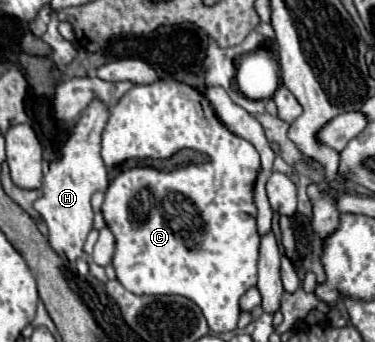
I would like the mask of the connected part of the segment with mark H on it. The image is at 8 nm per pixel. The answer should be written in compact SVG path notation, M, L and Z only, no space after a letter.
M92 102L78 118L72 136L62 148L62 158L50 164L48 174L44 176L42 196L34 202L40 216L48 224L48 242L54 252L62 258L76 260L82 256L82 248L88 232L92 230L92 206L90 198L96 190L108 188L108 174L100 158L100 130L108 120L108 110L102 102Z

